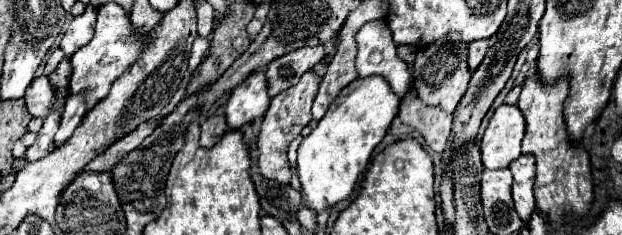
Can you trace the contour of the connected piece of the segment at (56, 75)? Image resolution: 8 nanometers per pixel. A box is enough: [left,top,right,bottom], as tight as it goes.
[48,58,72,88]

